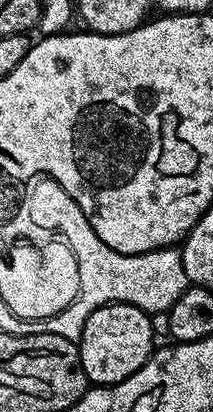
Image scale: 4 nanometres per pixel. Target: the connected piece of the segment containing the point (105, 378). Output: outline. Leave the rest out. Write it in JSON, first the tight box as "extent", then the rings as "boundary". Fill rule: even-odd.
{"extent":[79,304,154,386],"boundary":[[[106,304],[86,320],[79,340],[80,359],[92,386],[113,386],[138,372],[151,358],[154,349],[152,319],[144,310],[130,304]]]}

